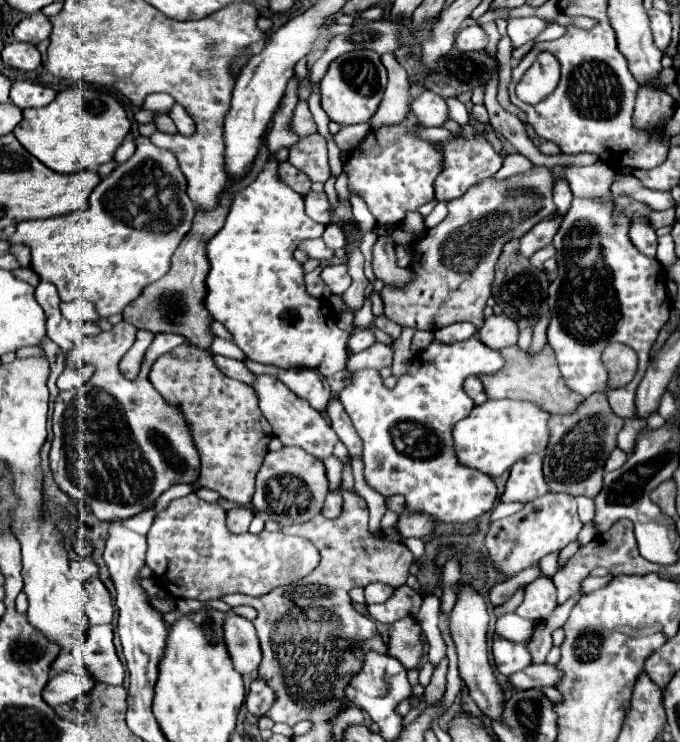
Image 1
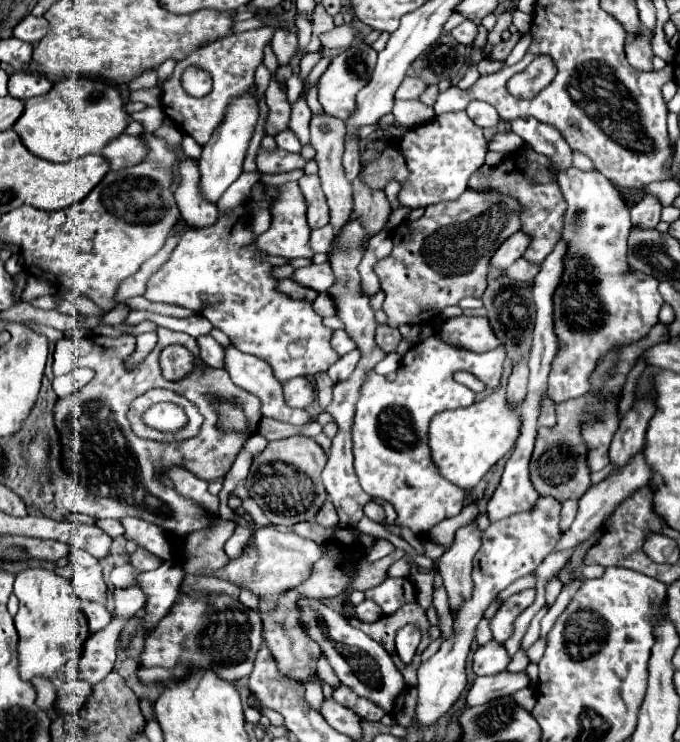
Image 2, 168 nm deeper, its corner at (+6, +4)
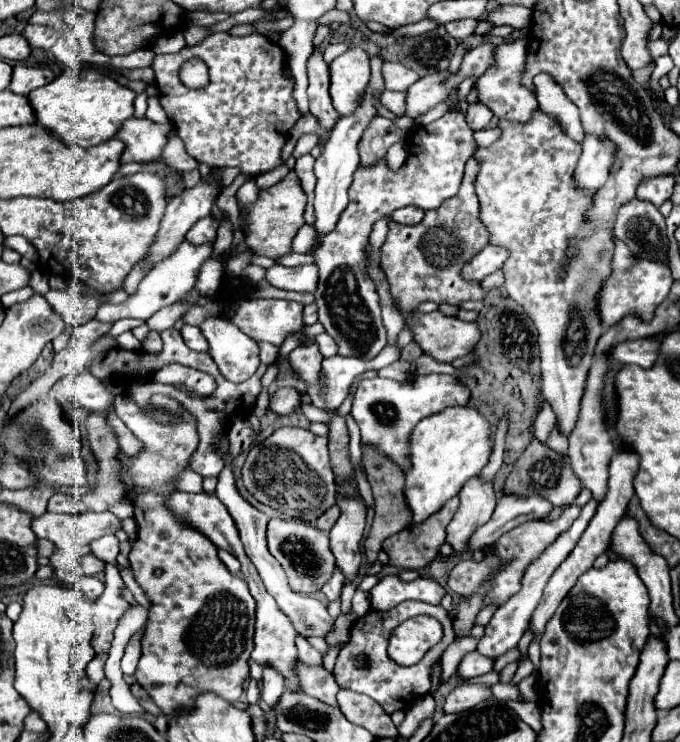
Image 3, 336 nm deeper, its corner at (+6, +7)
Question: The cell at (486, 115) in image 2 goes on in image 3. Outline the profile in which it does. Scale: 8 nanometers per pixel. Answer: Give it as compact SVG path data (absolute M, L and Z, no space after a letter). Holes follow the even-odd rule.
M470 104L466 112L466 122L472 130L482 130L488 128L492 120L492 112L488 108L482 108L482 104Z

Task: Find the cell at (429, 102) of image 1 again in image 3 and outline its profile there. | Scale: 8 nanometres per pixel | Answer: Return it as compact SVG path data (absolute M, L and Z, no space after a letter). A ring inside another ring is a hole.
M384 60L382 64L382 76L384 76L386 88L394 86L392 90L398 90L398 92L406 92L406 88L410 88L414 80L418 80L416 72L412 72L410 68L404 68L398 62L388 62L388 60Z

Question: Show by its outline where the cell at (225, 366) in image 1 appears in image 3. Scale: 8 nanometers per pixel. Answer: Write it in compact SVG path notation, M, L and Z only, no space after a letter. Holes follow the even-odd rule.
M184 326L182 328L182 338L184 338L186 346L196 350L196 352L208 352L210 350L210 346L206 344L206 338L202 336L198 326Z

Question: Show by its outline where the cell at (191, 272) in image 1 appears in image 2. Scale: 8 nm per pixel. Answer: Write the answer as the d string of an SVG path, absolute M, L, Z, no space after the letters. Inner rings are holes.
M118 303L110 313L106 313L106 315L102 317L102 323L104 323L104 325L118 325L118 323L124 323L124 319L128 317L130 311L132 311L132 309L130 309L126 303Z

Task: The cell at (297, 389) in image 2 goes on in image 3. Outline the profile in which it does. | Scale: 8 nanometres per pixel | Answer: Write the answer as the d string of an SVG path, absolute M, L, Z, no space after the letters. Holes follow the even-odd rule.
M280 388L270 396L268 402L268 410L272 410L274 414L292 414L296 408L300 406L300 394L294 388Z

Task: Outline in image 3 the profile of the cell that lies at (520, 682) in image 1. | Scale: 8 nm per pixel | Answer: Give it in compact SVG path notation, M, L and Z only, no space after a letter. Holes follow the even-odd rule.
M460 684L454 688L444 702L444 712L446 714L458 714L464 712L466 708L472 708L474 704L490 698L490 686L484 684Z

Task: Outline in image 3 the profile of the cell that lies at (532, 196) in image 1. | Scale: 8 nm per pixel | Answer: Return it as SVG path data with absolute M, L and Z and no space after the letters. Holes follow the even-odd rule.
M470 158L465 166L464 180L456 196L446 200L440 208L426 212L424 220L416 226L402 226L390 222L386 242L382 244L382 268L390 282L392 298L402 310L416 310L420 302L432 300L436 304L458 304L462 300L482 300L486 294L480 282L470 284L462 280L460 270L470 256L476 256L486 244L486 228L480 222L478 196L474 192L474 180L479 171L479 162ZM434 276L438 280L436 288L426 286L426 278Z

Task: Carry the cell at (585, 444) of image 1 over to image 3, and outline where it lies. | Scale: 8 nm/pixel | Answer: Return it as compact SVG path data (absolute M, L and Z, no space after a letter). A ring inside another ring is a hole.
M536 438L530 442L526 452L518 458L514 470L510 472L510 476L502 488L504 494L514 494L514 496L522 496L522 498L528 498L532 494L542 496L548 502L552 502L554 506L572 504L574 498L580 494L580 490L582 490L580 480L574 476L568 458L558 456L554 450L550 450L546 444L538 442Z

